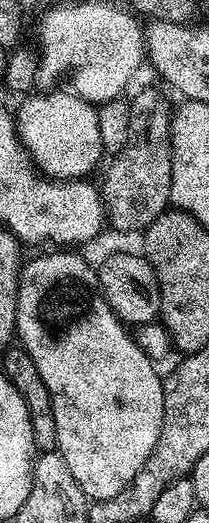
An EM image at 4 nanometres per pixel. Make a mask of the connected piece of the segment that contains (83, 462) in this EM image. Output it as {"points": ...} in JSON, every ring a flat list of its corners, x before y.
{"points":[[53,249,50,255,41,255,24,264,17,280,16,338,25,351,31,353,43,385,49,390,53,406,56,450,67,461,71,475,90,501,110,499,123,489,143,469,147,457,159,441,163,425,165,385,157,376,154,360,139,347,136,338,127,332,126,324,118,319,101,296,97,273,85,259,72,255,69,249]]}

